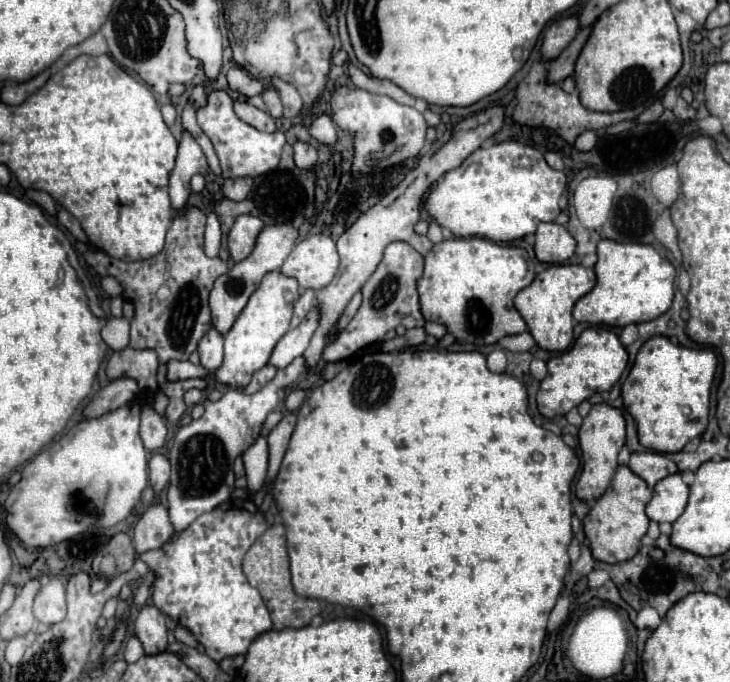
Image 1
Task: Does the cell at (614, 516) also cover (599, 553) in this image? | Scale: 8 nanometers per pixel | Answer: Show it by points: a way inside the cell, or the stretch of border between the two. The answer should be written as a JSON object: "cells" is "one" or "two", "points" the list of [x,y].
{"cells":"one","points":[[601,534]]}

